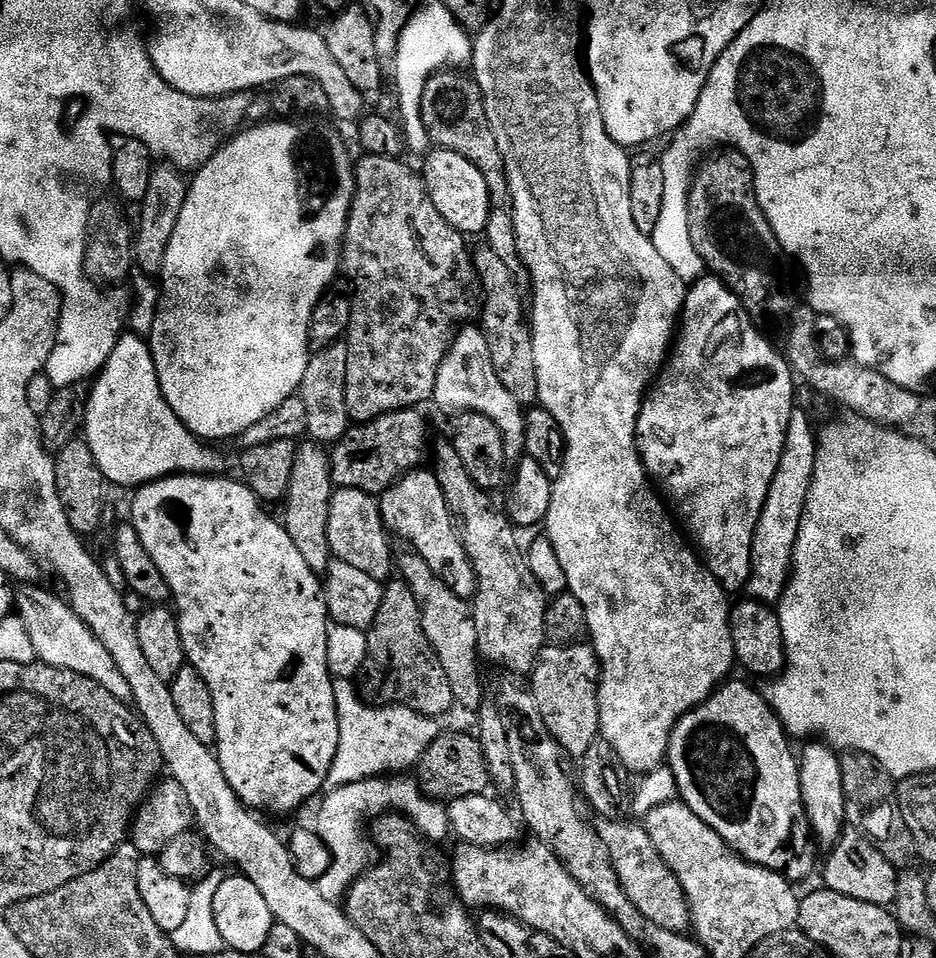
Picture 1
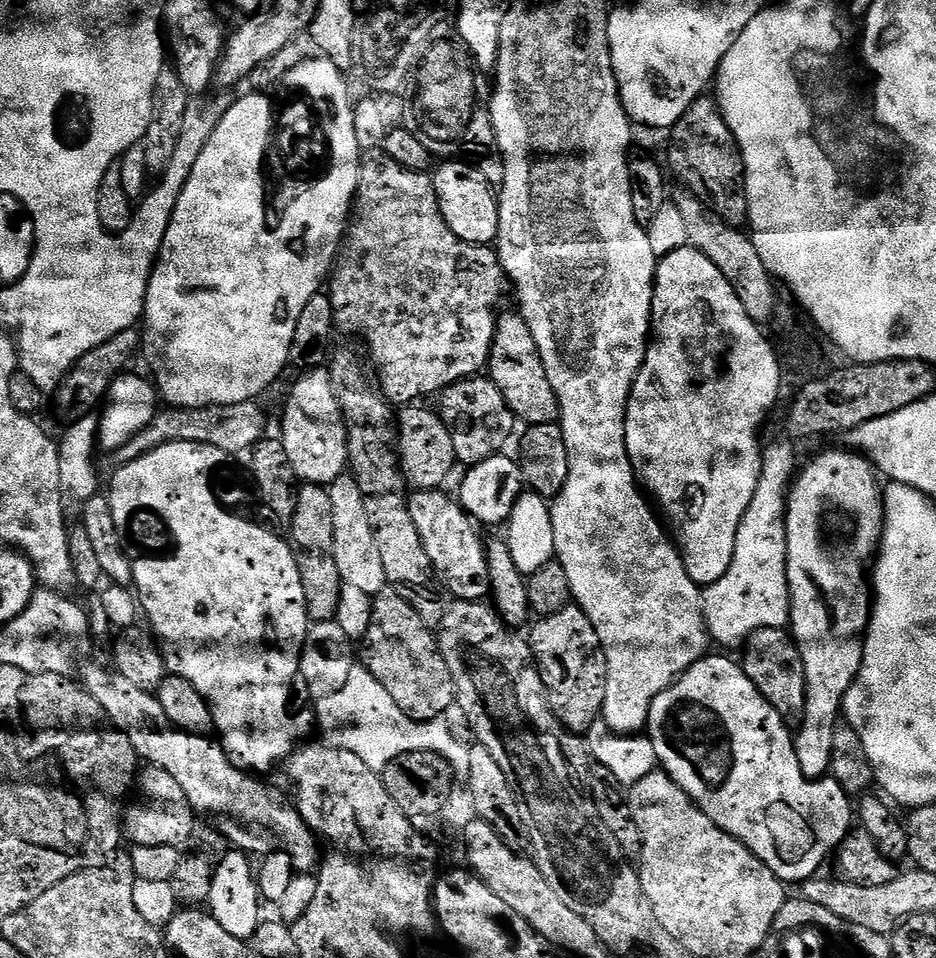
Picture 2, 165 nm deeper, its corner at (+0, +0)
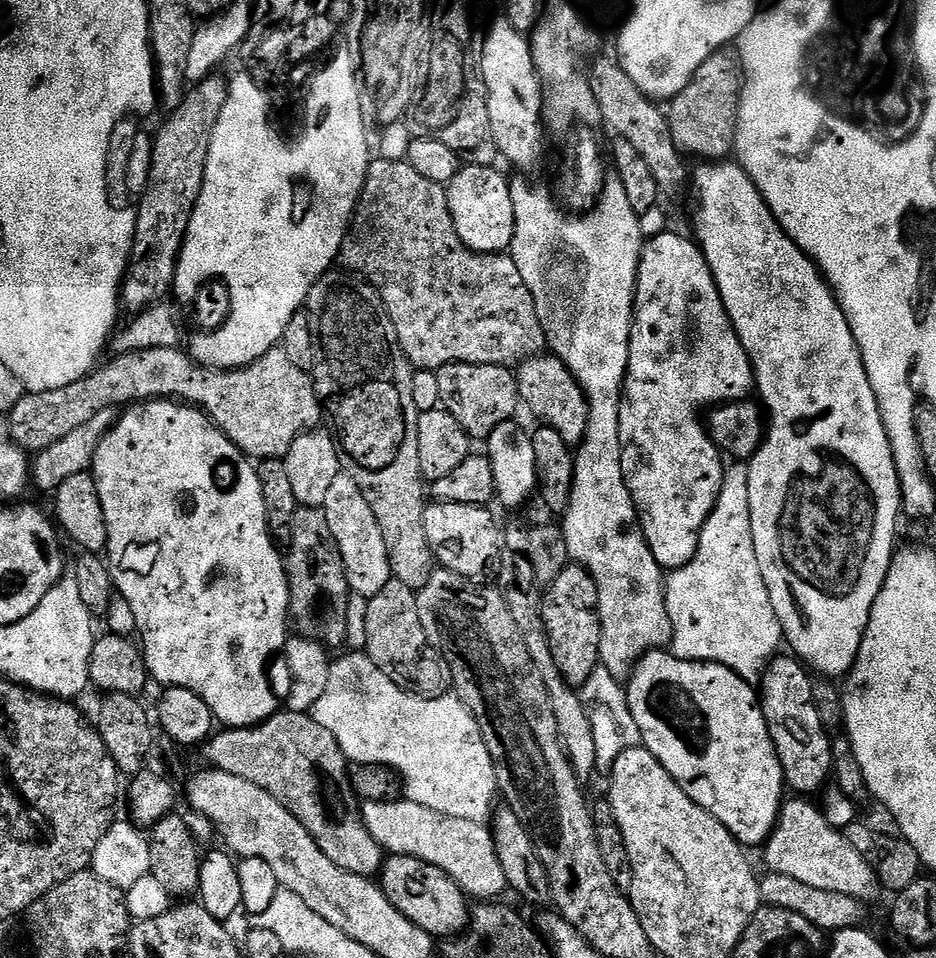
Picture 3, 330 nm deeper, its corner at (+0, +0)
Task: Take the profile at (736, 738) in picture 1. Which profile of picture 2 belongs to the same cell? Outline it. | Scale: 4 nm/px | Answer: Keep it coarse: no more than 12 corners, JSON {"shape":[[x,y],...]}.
{"shape":[[731,655],[650,706],[659,767],[785,885],[854,828]]}

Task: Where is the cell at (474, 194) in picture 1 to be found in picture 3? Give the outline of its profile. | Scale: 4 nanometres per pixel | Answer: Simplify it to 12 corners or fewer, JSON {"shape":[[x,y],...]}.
{"shape":[[464,164],[446,185],[458,238],[504,254],[514,198],[499,167]]}

